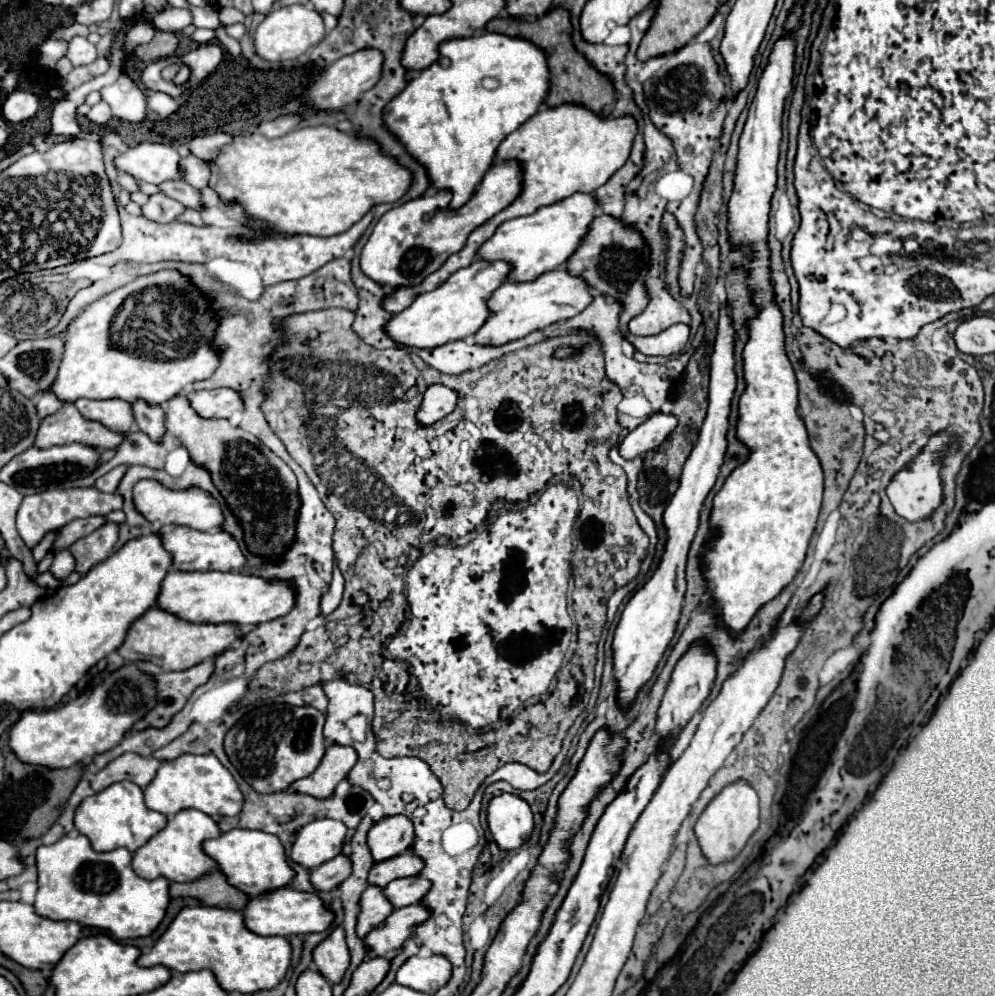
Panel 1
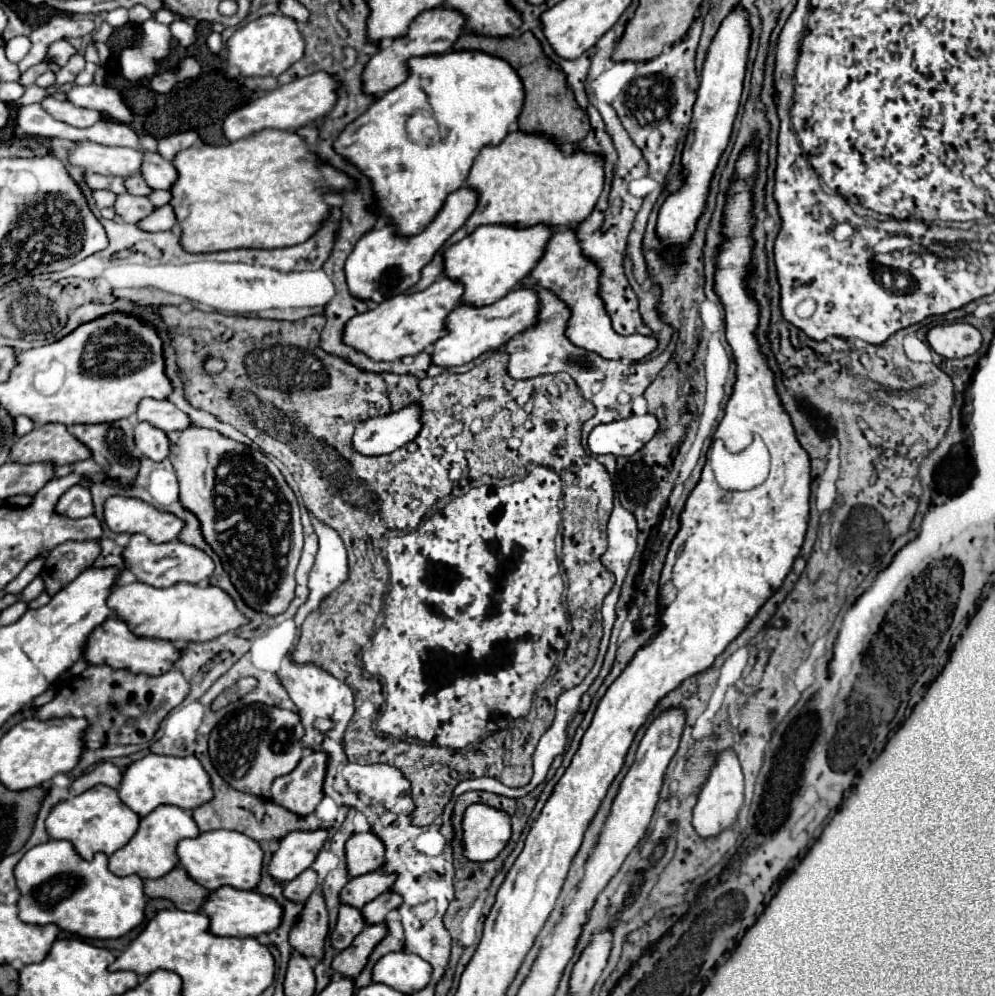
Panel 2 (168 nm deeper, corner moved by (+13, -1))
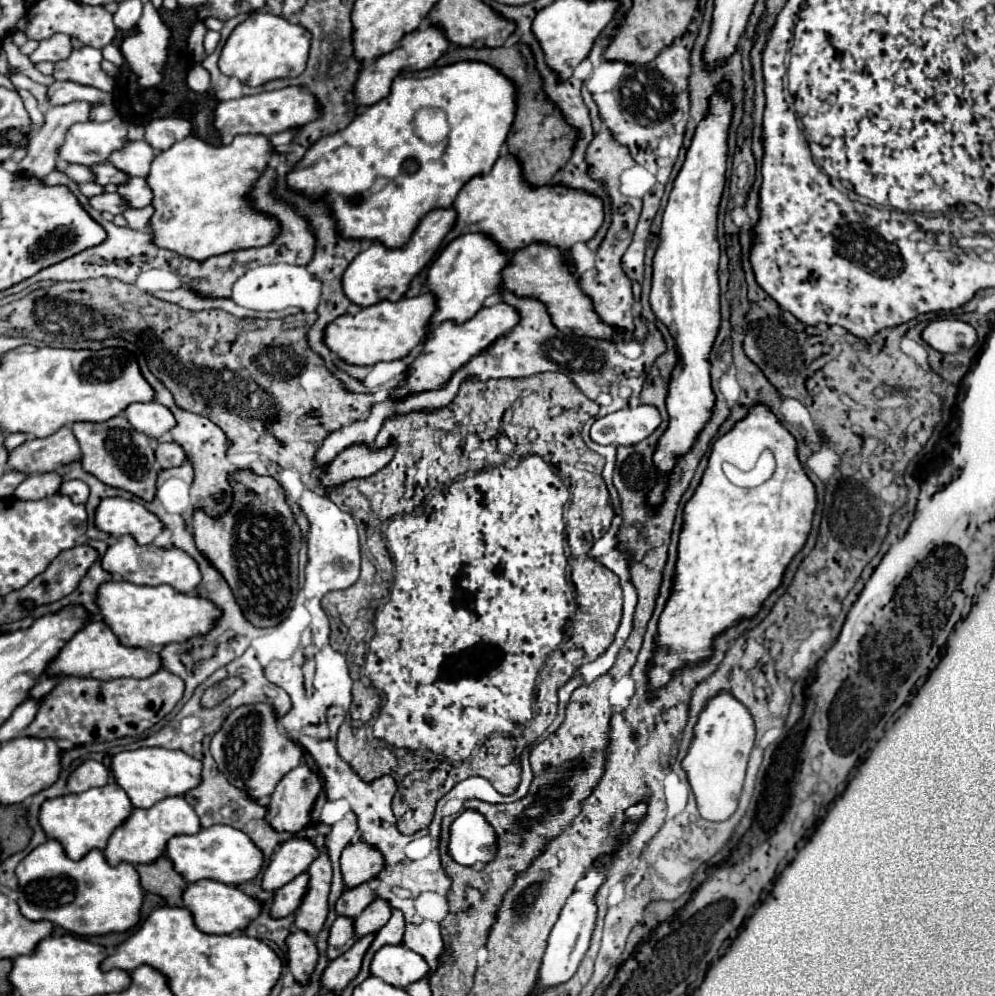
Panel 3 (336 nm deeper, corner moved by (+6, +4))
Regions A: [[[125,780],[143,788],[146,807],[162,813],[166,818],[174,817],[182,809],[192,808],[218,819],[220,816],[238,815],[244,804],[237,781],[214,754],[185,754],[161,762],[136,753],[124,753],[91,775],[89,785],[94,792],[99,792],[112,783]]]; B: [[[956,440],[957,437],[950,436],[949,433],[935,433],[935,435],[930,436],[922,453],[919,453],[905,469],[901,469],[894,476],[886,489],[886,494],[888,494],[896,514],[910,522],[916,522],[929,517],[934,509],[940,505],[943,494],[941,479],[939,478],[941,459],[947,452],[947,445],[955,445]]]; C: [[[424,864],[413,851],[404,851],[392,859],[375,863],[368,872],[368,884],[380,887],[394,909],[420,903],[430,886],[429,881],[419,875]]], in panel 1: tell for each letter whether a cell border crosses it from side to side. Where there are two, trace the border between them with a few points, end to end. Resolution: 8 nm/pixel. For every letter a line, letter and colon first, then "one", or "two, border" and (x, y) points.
A: two, border (161, 762), (153, 777), (142, 787)
B: one
C: two, border (418, 874), (396, 878), (383, 890)

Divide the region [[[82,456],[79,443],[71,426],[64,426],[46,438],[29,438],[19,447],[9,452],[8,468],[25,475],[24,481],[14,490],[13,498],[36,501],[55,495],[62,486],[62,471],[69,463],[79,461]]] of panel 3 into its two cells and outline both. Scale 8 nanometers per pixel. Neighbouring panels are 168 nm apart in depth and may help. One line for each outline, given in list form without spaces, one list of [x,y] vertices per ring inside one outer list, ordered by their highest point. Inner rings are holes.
[[[64,426],[46,438],[29,438],[9,452],[8,468],[25,476],[62,472],[82,456],[71,426]]]
[[[62,472],[27,475],[14,490],[13,498],[36,501],[37,499],[44,499],[44,497],[51,497],[60,490],[62,482]]]

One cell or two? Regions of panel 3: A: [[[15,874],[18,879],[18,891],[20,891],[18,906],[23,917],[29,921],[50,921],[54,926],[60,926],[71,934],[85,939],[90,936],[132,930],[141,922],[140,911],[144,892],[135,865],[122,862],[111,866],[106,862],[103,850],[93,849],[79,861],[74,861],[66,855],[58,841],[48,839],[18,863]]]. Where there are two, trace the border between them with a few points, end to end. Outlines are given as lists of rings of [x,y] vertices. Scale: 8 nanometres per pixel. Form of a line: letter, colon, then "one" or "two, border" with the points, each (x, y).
A: one

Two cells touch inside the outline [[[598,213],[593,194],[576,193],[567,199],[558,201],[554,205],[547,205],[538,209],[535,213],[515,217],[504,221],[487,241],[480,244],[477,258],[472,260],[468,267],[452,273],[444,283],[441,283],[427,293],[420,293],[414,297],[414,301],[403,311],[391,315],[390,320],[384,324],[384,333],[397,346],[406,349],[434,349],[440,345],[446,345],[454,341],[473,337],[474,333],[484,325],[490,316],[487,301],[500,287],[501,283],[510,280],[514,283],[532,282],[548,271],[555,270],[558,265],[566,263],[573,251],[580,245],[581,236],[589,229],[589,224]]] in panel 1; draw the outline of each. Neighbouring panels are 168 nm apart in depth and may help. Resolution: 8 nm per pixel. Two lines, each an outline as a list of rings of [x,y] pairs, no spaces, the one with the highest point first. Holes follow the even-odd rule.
[[[576,193],[535,213],[504,221],[487,241],[480,244],[477,258],[484,261],[505,261],[510,265],[507,280],[514,283],[532,282],[558,265],[566,263],[580,245],[581,236],[598,213],[593,194]]]
[[[479,258],[472,260],[468,267],[452,273],[427,293],[420,293],[403,311],[391,315],[384,324],[384,333],[397,346],[406,349],[434,349],[454,341],[473,337],[474,333],[484,325],[490,316],[487,301],[508,278],[510,265],[505,261],[484,261]]]

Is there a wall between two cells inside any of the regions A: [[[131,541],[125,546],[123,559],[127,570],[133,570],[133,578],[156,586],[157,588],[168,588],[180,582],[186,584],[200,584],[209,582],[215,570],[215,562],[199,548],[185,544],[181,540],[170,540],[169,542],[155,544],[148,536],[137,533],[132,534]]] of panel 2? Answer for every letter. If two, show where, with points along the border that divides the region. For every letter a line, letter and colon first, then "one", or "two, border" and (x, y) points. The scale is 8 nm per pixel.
A: one

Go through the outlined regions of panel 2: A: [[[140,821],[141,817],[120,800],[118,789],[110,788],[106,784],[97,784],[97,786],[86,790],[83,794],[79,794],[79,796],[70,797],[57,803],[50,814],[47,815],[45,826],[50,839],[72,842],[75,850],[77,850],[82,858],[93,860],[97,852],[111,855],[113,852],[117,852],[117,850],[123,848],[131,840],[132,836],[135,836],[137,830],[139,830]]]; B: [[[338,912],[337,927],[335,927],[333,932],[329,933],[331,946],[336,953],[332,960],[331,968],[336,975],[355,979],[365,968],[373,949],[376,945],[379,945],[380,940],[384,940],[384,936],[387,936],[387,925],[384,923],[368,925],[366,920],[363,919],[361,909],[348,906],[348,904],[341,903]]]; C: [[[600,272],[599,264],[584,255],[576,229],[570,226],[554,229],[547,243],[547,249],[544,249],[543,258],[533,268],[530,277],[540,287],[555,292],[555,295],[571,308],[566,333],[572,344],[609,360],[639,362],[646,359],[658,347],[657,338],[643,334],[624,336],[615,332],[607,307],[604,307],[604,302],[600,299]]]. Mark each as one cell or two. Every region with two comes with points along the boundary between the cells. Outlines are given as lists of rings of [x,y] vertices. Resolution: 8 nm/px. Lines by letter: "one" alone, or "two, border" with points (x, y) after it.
A: one
B: two, border (368, 925), (346, 947), (336, 953)
C: one

